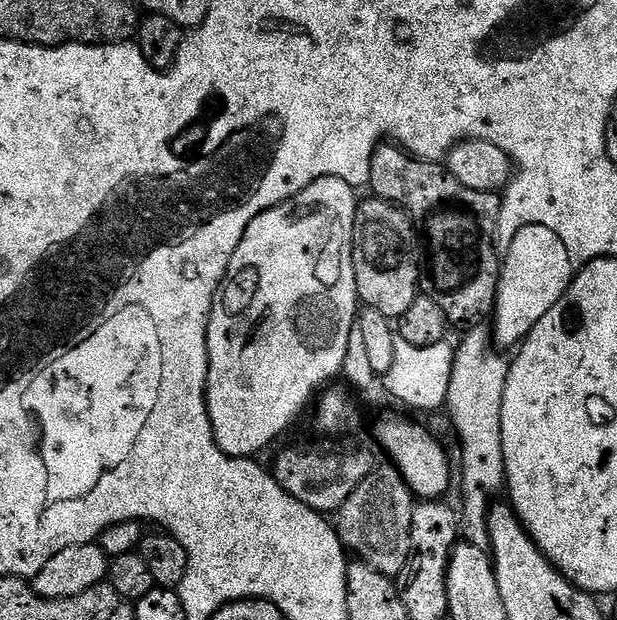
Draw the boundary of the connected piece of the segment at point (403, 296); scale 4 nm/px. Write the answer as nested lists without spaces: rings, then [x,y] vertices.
[[[376,199],[374,203],[375,212],[359,210],[355,213],[355,233],[351,243],[351,257],[357,282],[357,294],[366,307],[377,310],[385,317],[397,318],[405,314],[409,306],[413,306],[415,297],[421,292],[421,240],[416,229],[409,226],[409,217],[402,208],[388,204],[386,200]]]

